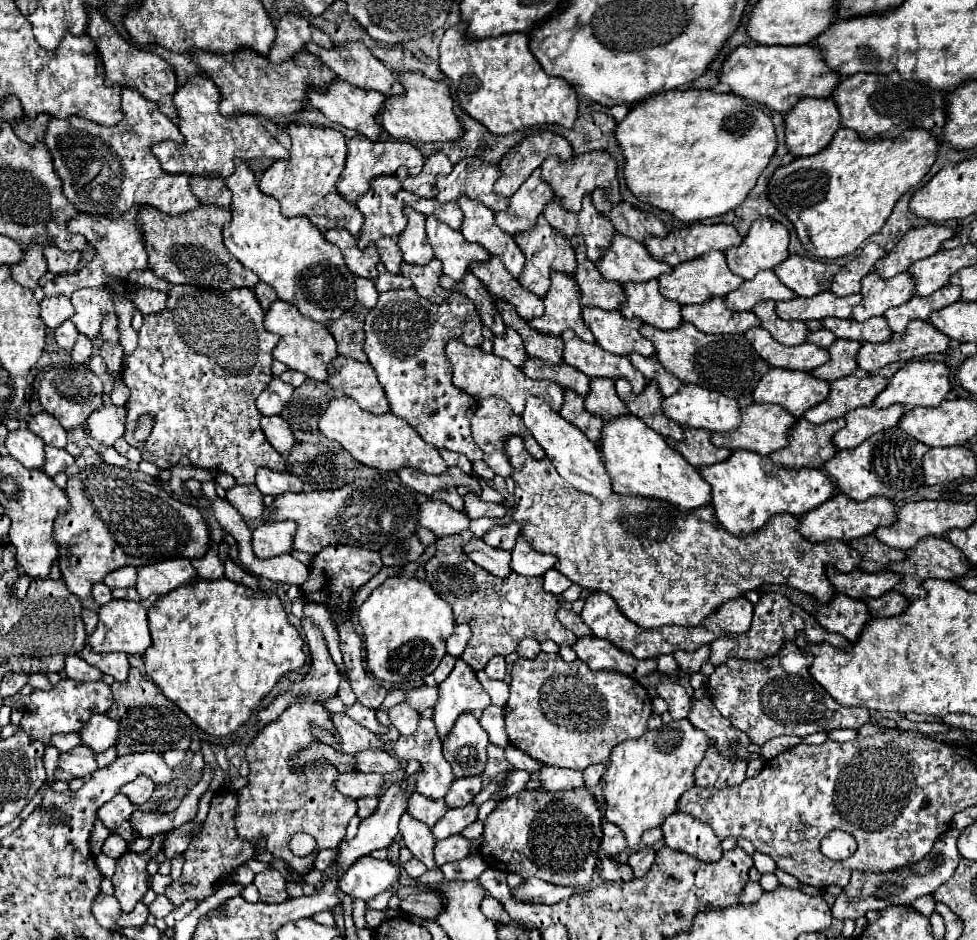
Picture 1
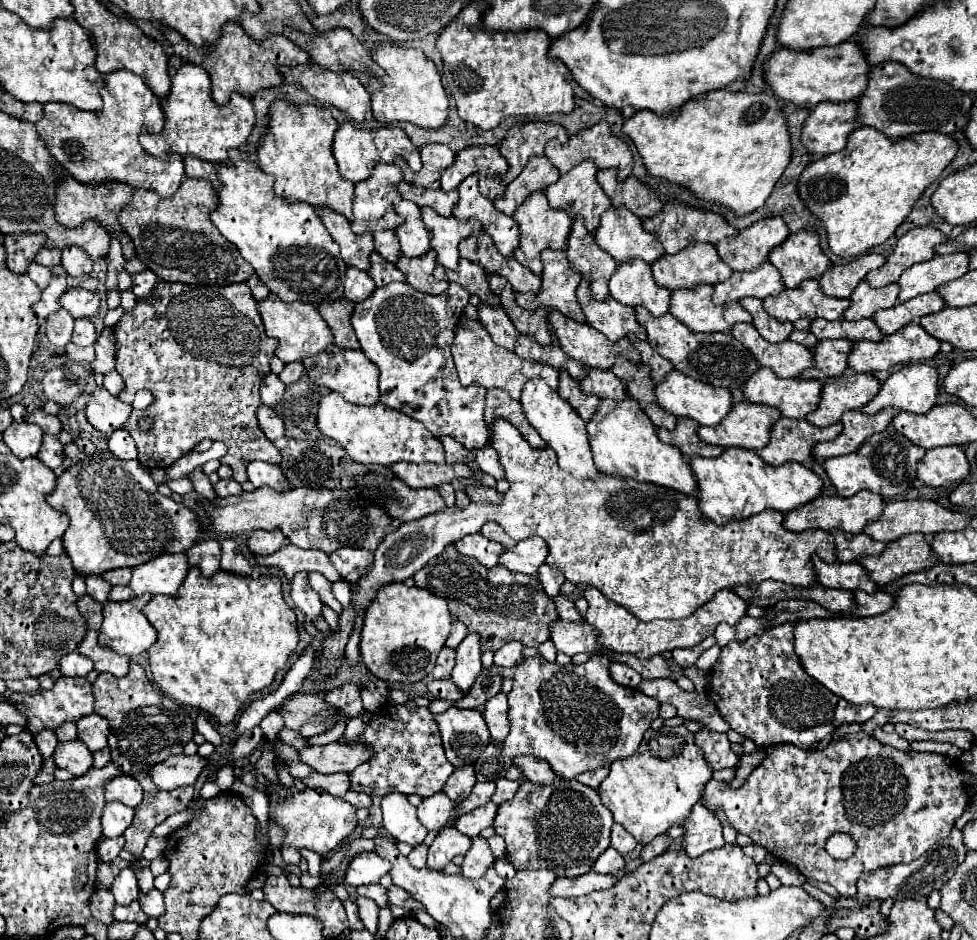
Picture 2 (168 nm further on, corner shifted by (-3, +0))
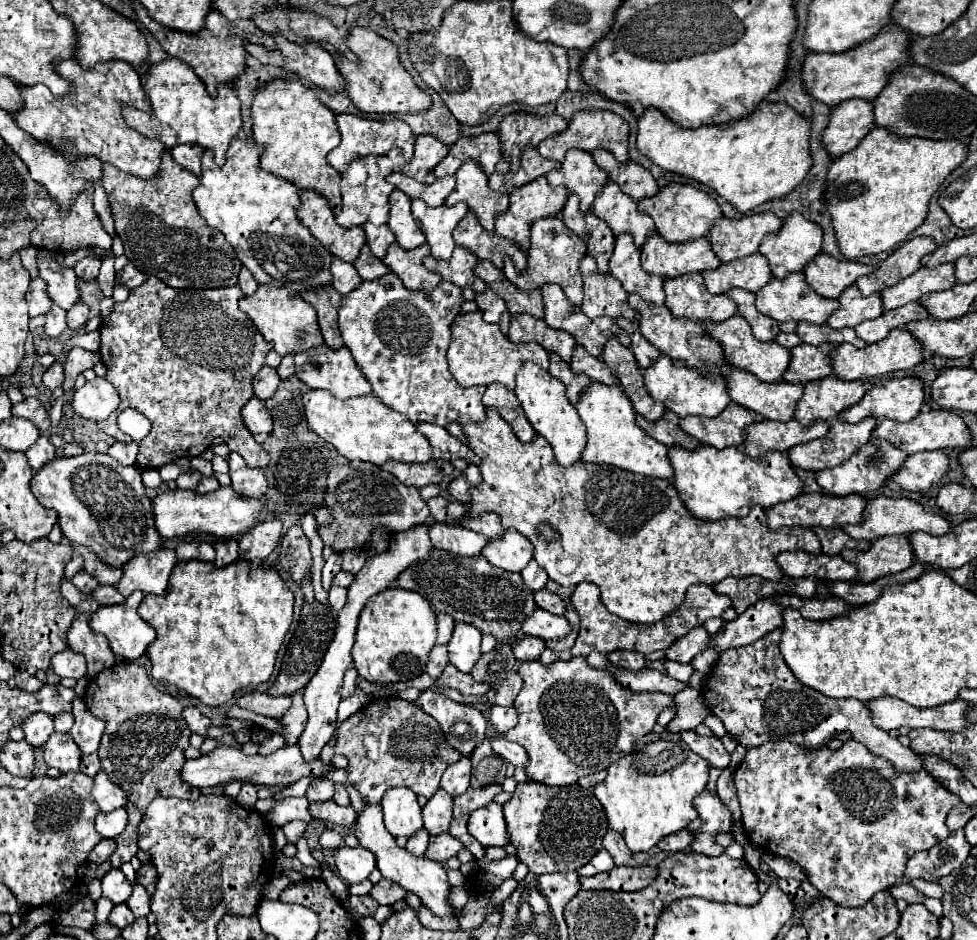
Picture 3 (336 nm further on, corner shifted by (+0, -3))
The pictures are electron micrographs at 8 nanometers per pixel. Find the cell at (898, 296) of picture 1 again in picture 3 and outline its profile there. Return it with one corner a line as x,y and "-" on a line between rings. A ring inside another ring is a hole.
857,285
847,287
841,293
839,309
829,315
827,325
833,329
843,329
843,327
855,327
863,321
877,319
883,313
881,305
881,295
873,293
869,297
863,297
857,289

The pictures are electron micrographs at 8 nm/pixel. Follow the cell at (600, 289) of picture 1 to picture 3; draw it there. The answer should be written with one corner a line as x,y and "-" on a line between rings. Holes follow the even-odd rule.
569,195
567,203
563,207
563,221
565,225
581,235
587,243
587,255
591,255
597,261
597,267
601,273
609,273
607,263
613,255
613,243
615,243
615,235
613,231
609,231
609,225
601,219
597,219
593,215
593,211
583,213
579,209
579,199
577,195

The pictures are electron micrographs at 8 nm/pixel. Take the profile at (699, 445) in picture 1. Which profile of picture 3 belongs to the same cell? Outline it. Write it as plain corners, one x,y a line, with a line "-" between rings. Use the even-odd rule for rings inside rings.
665,411
665,415
659,421
645,421
641,415
637,415
637,425
655,441
671,447
671,445
681,445
685,449
695,449
701,443
697,439
693,439
691,435
687,435
681,427
679,427
679,419
677,415
673,415
673,411

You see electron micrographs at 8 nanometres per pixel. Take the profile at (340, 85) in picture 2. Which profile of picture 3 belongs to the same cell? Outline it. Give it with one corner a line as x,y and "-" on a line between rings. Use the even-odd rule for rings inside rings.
271,33
271,37
275,39
275,49
267,49
263,45
255,45
255,43
249,43
245,41
245,49
251,57
255,57
259,63
263,65
279,65
279,67
285,67
287,71
315,83
317,87
323,87
327,89
331,95
339,93
339,91
345,91
345,81
343,77
339,75
337,67
333,65
333,57
319,45
319,43
305,43
305,45
297,45
297,43
291,43
287,41
285,37
281,37
279,33

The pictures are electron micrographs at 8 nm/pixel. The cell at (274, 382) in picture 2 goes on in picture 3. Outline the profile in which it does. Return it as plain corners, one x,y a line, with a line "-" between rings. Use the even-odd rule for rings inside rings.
263,365
261,371
255,375
255,383
253,383
255,397
259,397
259,399
263,399
263,401
269,399
269,397
277,391
279,383
281,383
281,379
279,379
277,371
275,371
273,367

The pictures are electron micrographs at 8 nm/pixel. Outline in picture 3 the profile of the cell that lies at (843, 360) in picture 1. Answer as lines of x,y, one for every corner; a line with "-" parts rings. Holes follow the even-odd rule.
801,343
791,349
791,363
783,375
789,383
809,383
813,379
831,377
831,363
829,353
835,345
823,343
823,345
807,345

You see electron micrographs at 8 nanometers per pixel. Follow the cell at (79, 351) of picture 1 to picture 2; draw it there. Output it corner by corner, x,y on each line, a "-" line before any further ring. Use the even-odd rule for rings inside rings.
76,320
74,334
72,334
72,342
76,346
92,346
96,342
94,324
90,320

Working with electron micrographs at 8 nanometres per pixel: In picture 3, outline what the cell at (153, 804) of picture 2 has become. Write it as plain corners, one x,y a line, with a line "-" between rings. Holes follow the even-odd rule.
117,661
111,669
105,669
91,679
83,699
89,711
107,723
99,747
101,767
113,783
129,793
129,803
125,805
129,823
125,831
115,837
117,849
109,859
109,863
119,869
137,855
137,827
147,805
155,797
197,799
201,795
199,787
195,789
181,779
181,767
185,763
183,751
189,745
191,731
181,717
183,705
179,699
157,687
141,663

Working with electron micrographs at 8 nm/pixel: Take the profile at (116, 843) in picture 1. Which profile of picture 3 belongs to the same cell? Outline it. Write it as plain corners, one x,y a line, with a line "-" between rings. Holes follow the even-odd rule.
101,839
95,847
93,847
93,851
89,853
89,861
93,861
93,863
105,863
105,861
109,861
109,857
111,857
111,853
115,851
115,843
113,843
113,839

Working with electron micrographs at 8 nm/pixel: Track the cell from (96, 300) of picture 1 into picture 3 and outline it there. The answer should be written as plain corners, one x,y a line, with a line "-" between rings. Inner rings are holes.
51,255
43,259
39,257
37,267
39,267
39,277
47,283
47,293
55,305
69,309
79,301
77,277
73,269
59,265

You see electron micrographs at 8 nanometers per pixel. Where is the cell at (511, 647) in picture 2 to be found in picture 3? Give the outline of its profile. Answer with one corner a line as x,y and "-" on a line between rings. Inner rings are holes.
525,637
513,647
515,657
519,661
533,661
543,653
543,649
545,649
545,641
543,639
533,639
533,637

